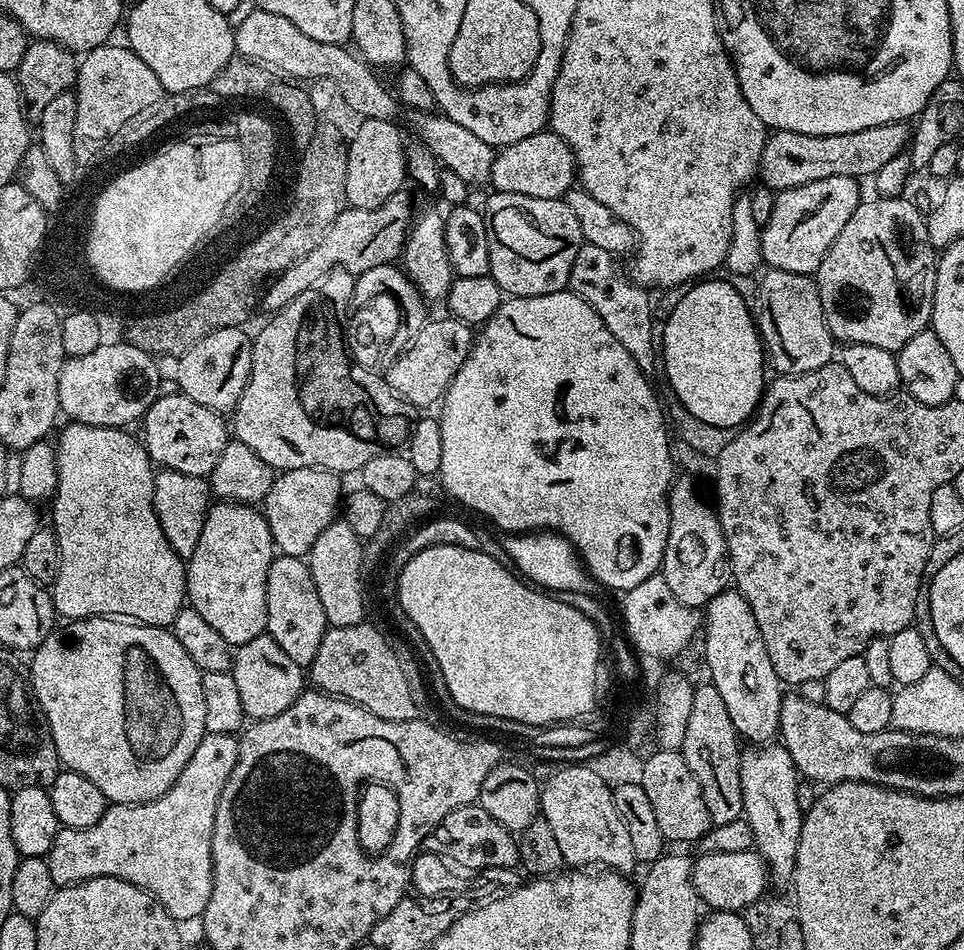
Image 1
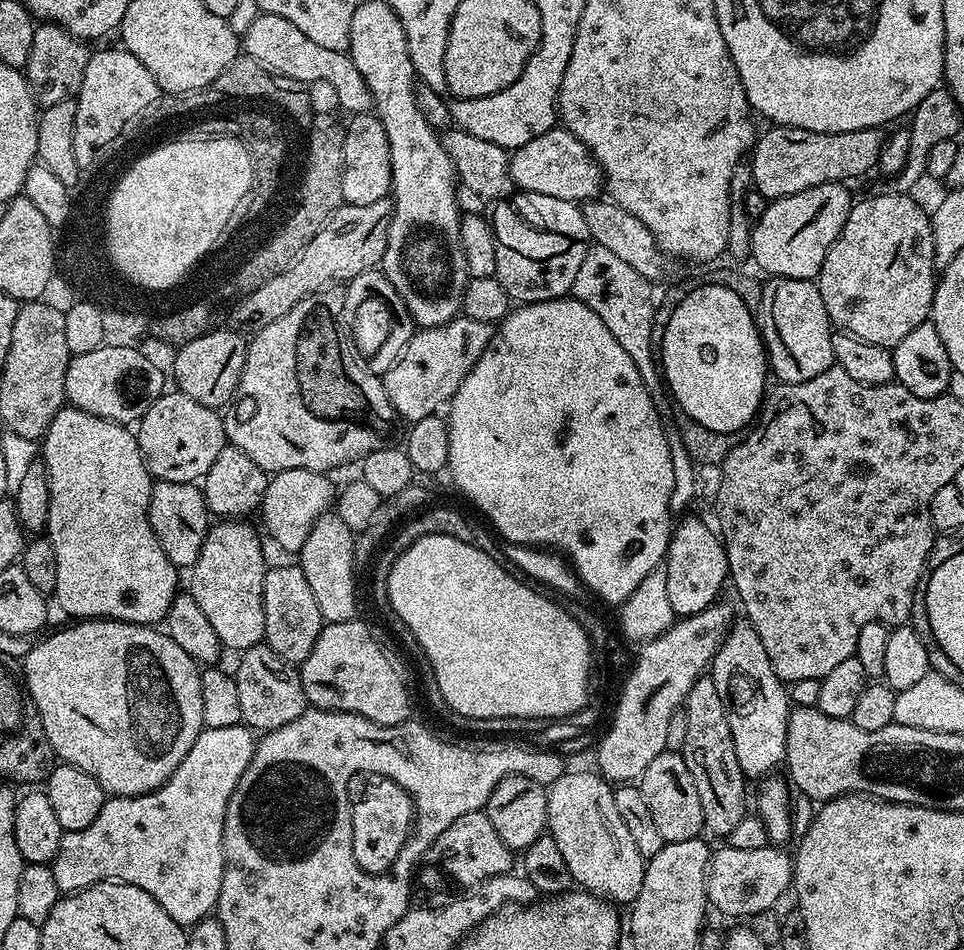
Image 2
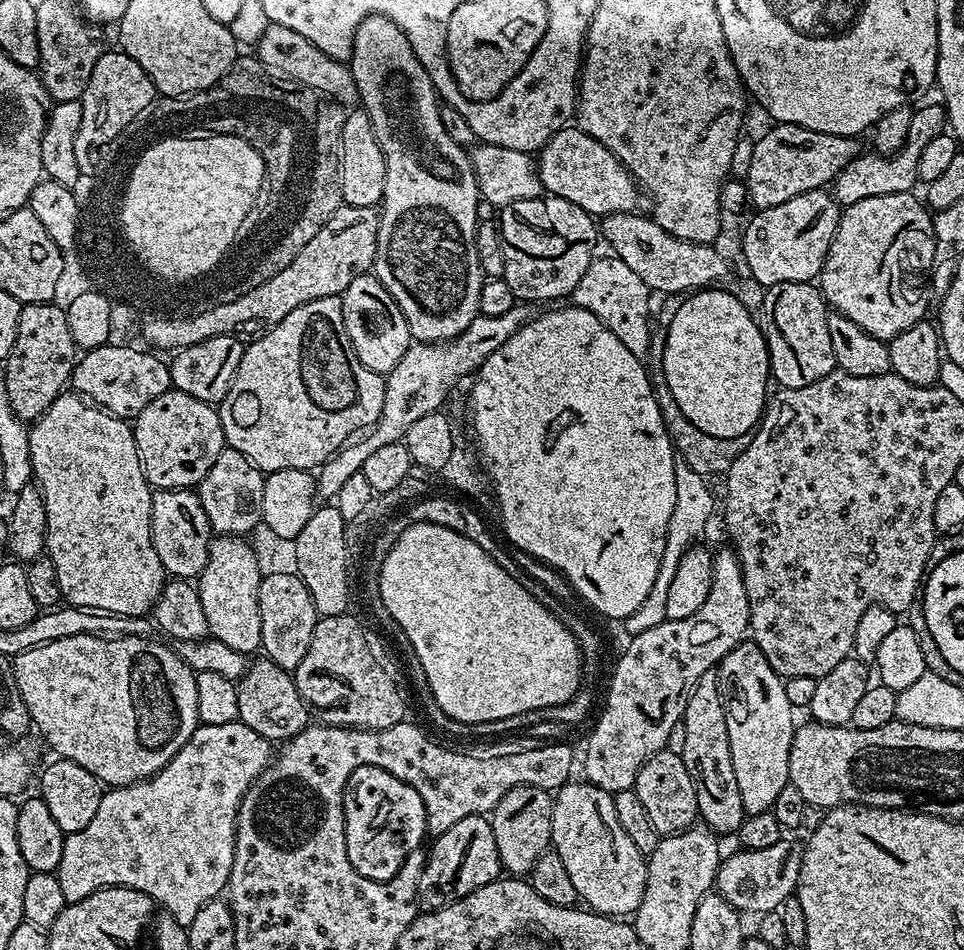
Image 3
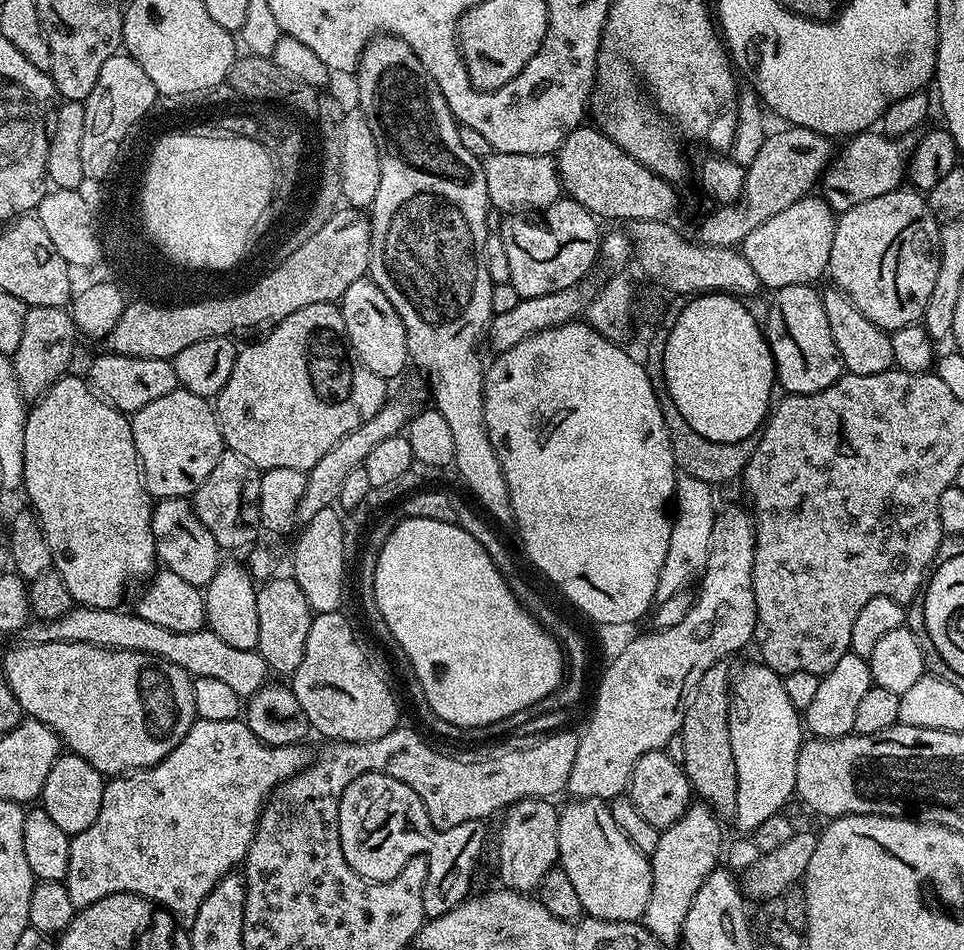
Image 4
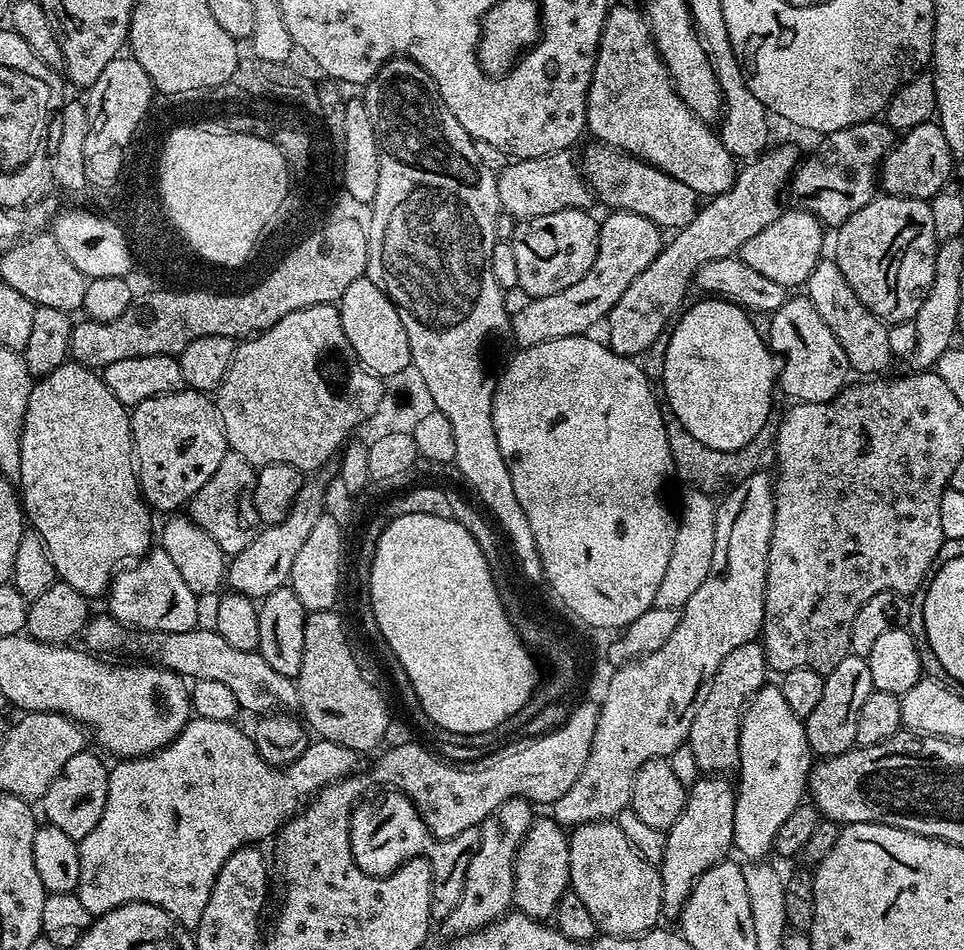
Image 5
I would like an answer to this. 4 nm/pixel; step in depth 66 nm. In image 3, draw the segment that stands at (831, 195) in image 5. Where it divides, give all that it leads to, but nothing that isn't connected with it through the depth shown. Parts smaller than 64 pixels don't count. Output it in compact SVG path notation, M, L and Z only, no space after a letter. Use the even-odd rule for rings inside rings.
M943 103L923 104L919 105L920 109L917 107L913 111L910 134L906 134L906 142L895 156L861 154L854 162L850 162L850 166L846 166L838 173L834 181L834 195L841 206L862 202L862 198L882 198L882 194L902 194L915 189L915 184L920 180L918 162L922 158L922 150L926 150L930 141L942 135L946 128Z

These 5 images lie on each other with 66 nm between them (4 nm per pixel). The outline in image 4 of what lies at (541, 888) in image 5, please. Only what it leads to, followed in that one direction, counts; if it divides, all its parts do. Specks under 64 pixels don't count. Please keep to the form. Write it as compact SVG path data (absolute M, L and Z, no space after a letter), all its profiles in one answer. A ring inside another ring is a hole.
M526 798L508 805L503 813L504 821L500 824L500 841L496 844L496 858L500 862L500 881L503 887L511 892L532 894L539 889L542 878L554 867L557 867L560 855L558 854L558 815L557 805L552 805L551 799Z

